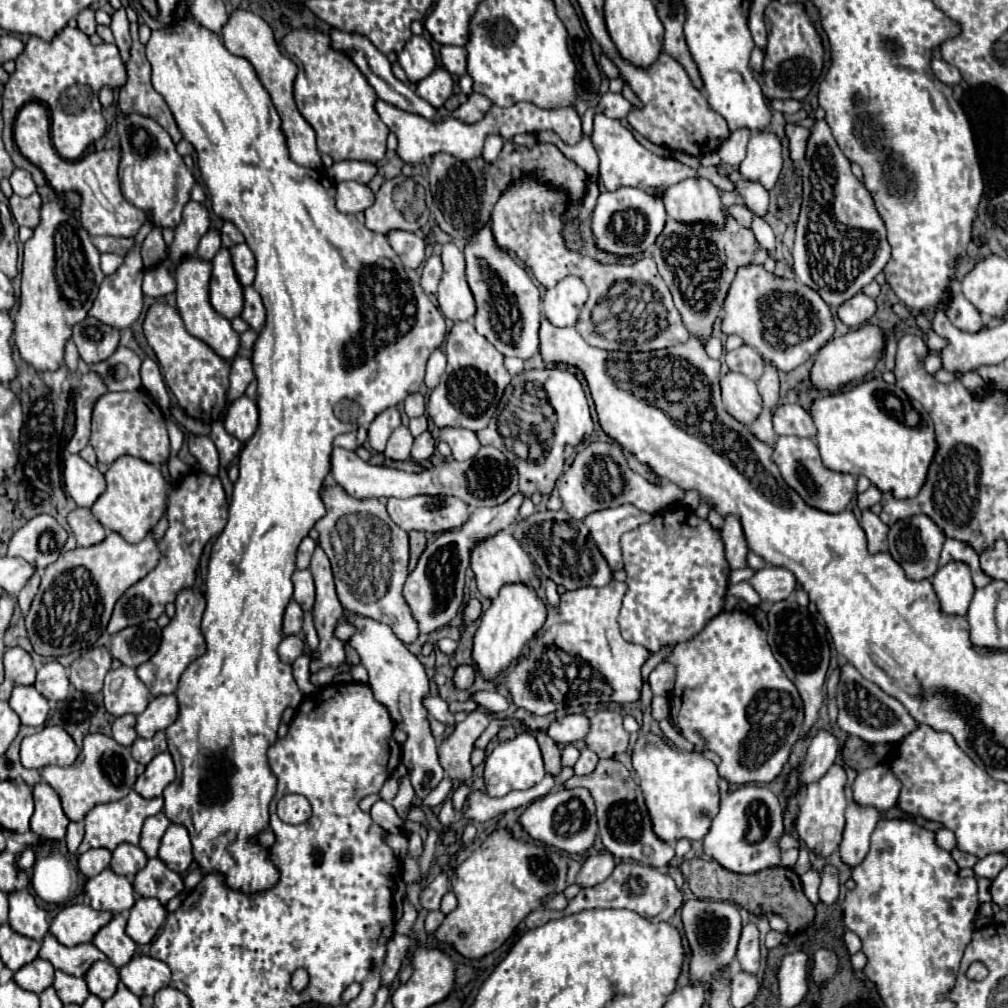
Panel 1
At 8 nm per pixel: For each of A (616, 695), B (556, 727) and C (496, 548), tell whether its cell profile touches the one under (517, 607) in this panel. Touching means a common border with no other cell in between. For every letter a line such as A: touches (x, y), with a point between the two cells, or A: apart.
A: touches (529, 641)
B: apart
C: touches (512, 583)

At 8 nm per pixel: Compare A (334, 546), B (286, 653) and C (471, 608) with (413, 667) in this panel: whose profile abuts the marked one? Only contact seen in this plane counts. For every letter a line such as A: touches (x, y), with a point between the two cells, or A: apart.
A: touches (379, 621)
B: apart
C: apart

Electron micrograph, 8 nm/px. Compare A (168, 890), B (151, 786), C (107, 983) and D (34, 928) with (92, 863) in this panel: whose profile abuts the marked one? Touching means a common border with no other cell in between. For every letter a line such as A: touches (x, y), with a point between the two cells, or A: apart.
A: apart
B: apart
C: apart
D: apart

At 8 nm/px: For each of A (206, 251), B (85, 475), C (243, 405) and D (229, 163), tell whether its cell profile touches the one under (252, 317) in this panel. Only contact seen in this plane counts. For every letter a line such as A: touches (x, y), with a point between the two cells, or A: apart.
A: apart
B: apart
C: apart
D: touches (263, 305)

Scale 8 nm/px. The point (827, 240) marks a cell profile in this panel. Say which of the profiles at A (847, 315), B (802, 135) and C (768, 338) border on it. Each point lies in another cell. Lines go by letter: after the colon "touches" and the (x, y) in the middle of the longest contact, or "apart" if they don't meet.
A: touches (848, 301)
B: touches (805, 146)
C: touches (815, 291)

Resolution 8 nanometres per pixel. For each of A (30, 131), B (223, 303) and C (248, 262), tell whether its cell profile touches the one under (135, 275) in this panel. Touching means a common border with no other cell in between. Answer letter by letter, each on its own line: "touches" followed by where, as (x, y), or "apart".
A: touches (141, 225)
B: apart
C: apart

